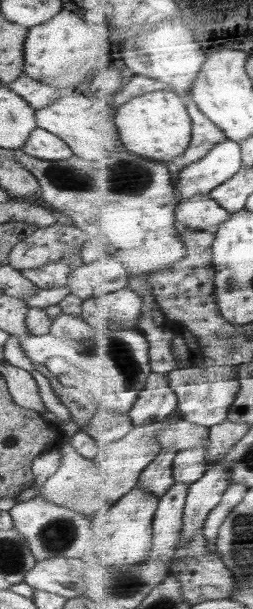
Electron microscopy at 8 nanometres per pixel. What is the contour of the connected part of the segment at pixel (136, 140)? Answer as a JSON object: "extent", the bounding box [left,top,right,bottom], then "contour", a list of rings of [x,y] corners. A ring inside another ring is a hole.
{"extent":[117,89,194,161],"contour":[[[174,89],[147,93],[139,99],[129,101],[117,117],[119,131],[127,143],[127,149],[165,161],[173,161],[185,154],[194,138],[194,119],[187,113],[187,107],[181,94],[175,93]]]}

